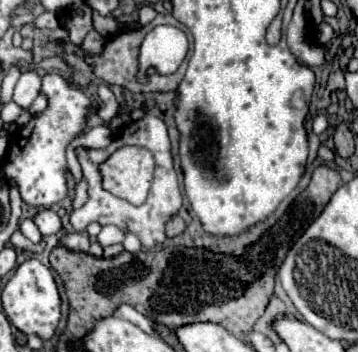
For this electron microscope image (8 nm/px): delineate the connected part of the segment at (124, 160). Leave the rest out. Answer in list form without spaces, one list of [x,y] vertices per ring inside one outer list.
[[[126,145],[112,153],[100,169],[104,173],[104,187],[110,193],[132,205],[146,201],[154,173],[154,157],[148,149]]]

